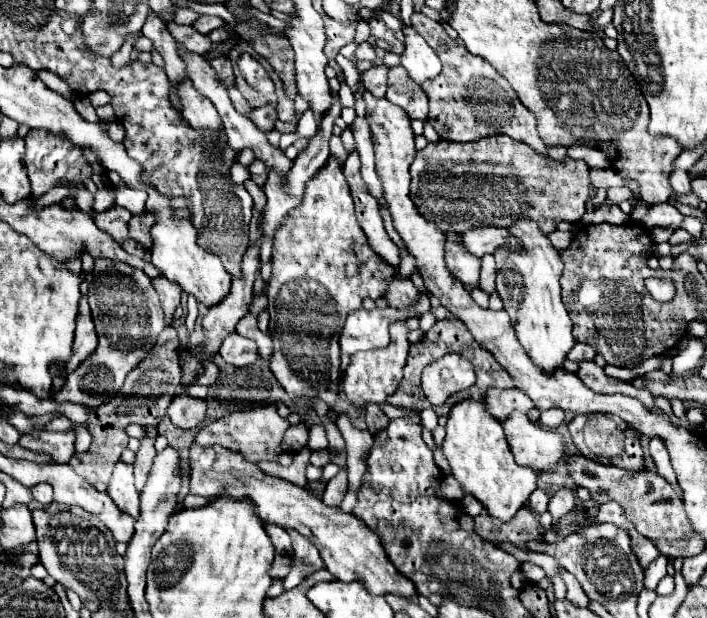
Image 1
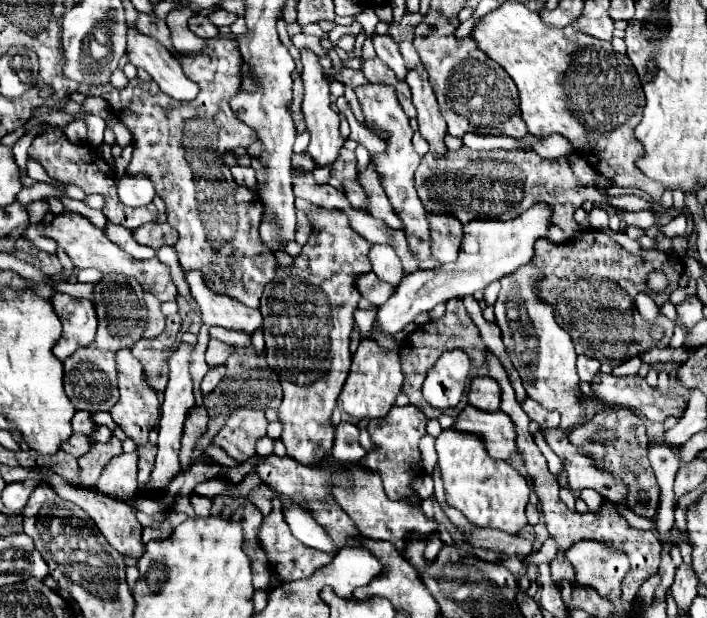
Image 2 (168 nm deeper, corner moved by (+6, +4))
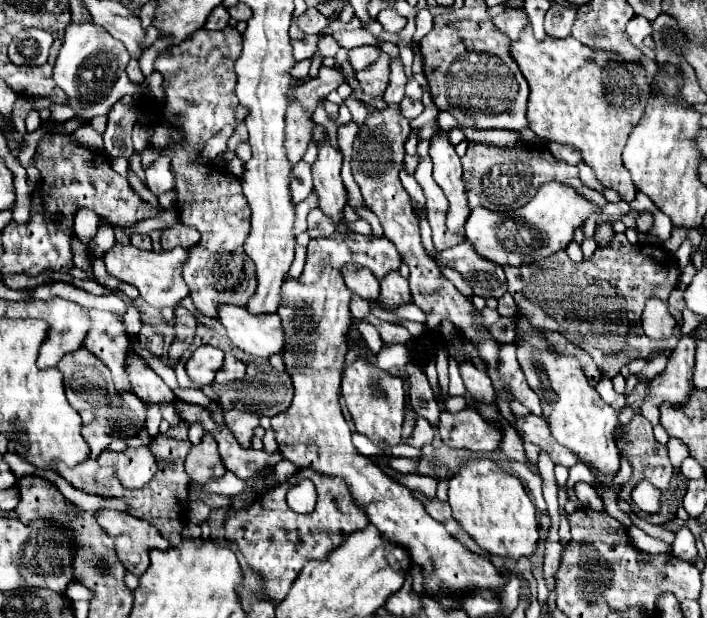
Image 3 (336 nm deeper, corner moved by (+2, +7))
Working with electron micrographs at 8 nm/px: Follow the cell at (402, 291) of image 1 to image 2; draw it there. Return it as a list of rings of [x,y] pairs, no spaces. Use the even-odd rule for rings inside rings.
[[[368,272],[368,274],[360,276],[358,282],[356,282],[356,286],[358,286],[360,294],[362,294],[370,304],[374,304],[374,306],[384,304],[384,302],[392,296],[392,292],[394,292],[394,286],[388,284],[388,282],[384,282],[384,280],[380,280],[374,272]]]

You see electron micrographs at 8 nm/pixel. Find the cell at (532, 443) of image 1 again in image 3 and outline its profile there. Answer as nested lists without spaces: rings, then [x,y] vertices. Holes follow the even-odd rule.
[[[464,407],[458,413],[444,409],[436,427],[448,447],[474,453],[492,453],[502,439],[502,431],[494,423],[482,419],[472,407]]]

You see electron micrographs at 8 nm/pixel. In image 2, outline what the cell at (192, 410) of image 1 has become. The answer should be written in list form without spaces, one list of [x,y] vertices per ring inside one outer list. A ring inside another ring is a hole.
[[[194,406],[192,412],[188,412],[188,420],[184,422],[184,436],[182,436],[182,450],[180,450],[180,462],[182,468],[188,470],[188,462],[192,456],[192,448],[202,432],[206,432],[208,426],[208,412],[204,406]]]

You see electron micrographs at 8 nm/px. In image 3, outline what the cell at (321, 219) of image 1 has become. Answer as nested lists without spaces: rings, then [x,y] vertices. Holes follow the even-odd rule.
[[[334,233],[330,237],[310,241],[304,273],[298,283],[284,283],[284,299],[278,309],[286,331],[286,351],[282,357],[286,369],[290,371],[296,399],[286,413],[274,415],[270,423],[284,459],[292,461],[300,469],[308,467],[328,477],[342,477],[352,497],[368,513],[370,523],[380,529],[384,539],[408,549],[412,561],[422,569],[426,595],[432,599],[460,599],[464,593],[476,593],[476,589],[488,589],[490,593],[500,595],[506,585],[502,573],[486,557],[476,555],[458,543],[444,525],[426,513],[424,505],[412,497],[410,489],[384,475],[378,465],[360,455],[350,441],[352,433],[340,411],[338,391],[344,357],[348,353],[346,333],[352,325],[348,309],[350,291],[342,281],[340,269],[346,263],[358,263],[382,279],[400,269],[400,259],[400,253],[396,253],[396,247],[386,237],[368,239],[358,233]]]

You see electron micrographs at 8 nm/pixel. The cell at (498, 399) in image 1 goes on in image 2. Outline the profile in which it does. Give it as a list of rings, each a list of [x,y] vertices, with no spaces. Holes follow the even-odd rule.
[[[490,376],[474,378],[468,392],[468,402],[484,412],[500,410],[500,386]]]

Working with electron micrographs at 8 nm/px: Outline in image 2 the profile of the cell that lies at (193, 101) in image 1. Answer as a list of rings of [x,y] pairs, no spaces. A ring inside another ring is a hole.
[[[128,30],[128,52],[130,62],[144,68],[152,76],[152,80],[174,100],[192,102],[198,96],[198,84],[184,74],[178,58],[174,58],[154,38]]]

